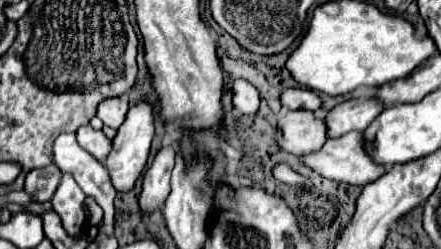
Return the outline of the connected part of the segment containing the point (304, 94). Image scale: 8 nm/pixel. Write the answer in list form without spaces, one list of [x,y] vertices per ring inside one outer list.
[[[289,88],[281,94],[281,104],[289,110],[319,110],[321,108],[321,98],[307,88]]]

